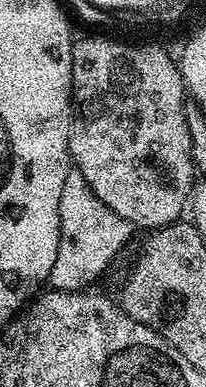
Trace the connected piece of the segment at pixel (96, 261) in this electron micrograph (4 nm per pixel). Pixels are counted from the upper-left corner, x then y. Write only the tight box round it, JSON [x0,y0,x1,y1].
[49,168,134,292]

